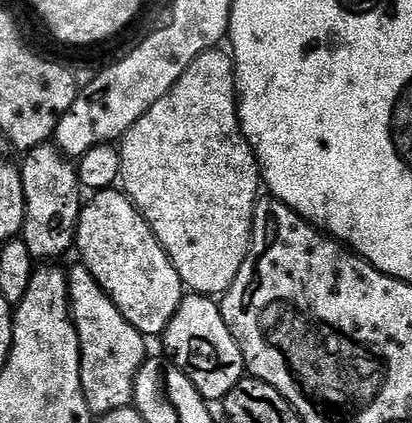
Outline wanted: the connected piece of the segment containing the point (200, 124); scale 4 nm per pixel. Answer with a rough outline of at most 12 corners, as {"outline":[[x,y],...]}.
{"outline":[[205,50],[120,139],[121,189],[183,287],[250,255],[260,171]]}

